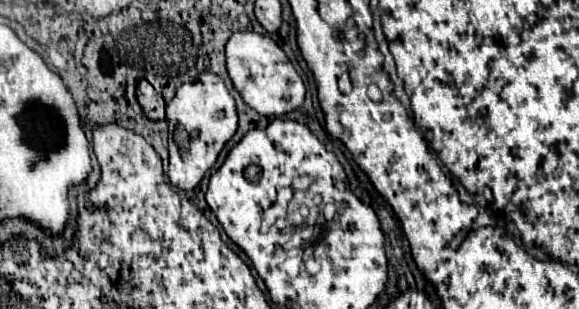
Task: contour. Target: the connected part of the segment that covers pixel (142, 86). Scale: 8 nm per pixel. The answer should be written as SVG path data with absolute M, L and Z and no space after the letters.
M140 80L136 88L136 98L150 120L164 120L164 98L152 88L148 80Z

